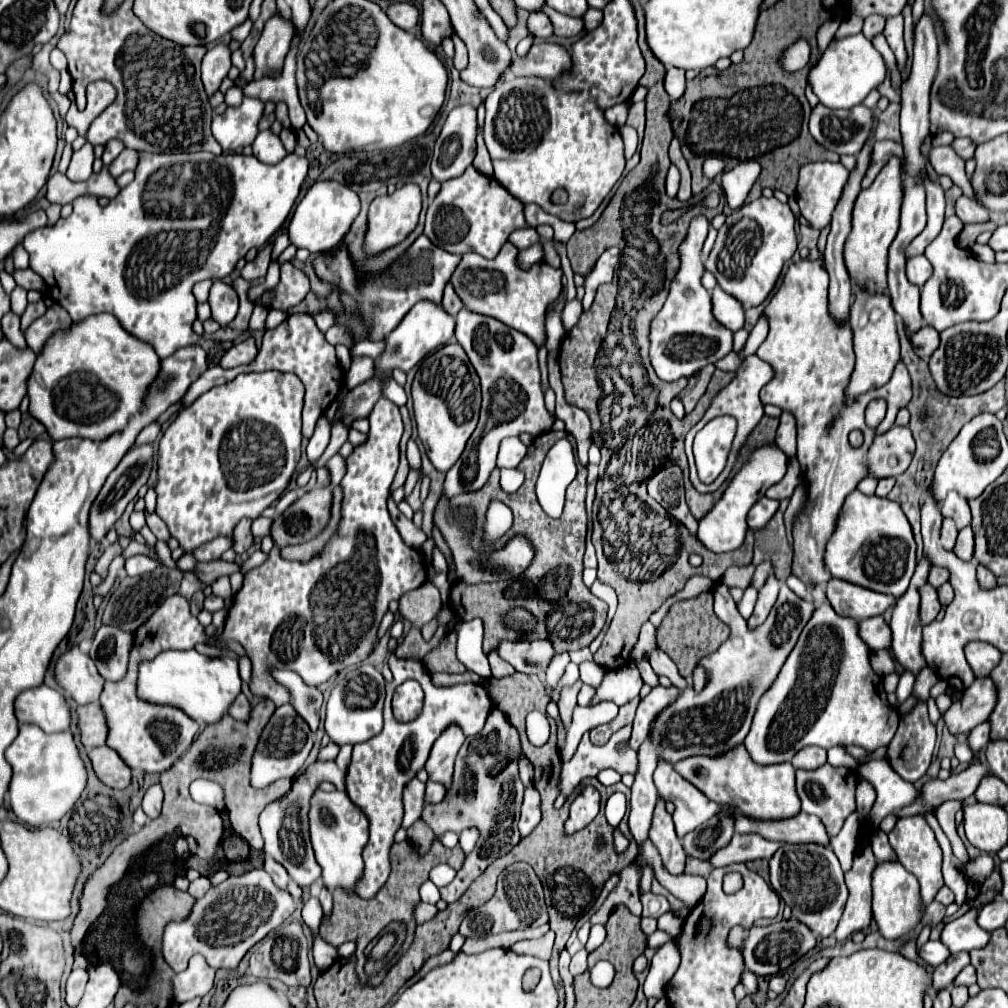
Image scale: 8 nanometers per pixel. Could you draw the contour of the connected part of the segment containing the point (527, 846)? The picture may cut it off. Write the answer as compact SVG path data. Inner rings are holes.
M595 777L589 779L591 785L595 785L599 789L601 796L601 807L599 815L581 831L577 831L575 835L571 837L565 837L563 835L563 809L547 809L543 811L543 819L541 823L533 829L531 835L523 837L519 841L519 845L515 845L507 855L495 859L485 871L483 875L479 875L479 879L475 879L475 883L471 883L471 887L463 893L463 897L459 901L469 901L471 903L487 903L493 893L495 893L495 883L497 883L497 877L499 873L505 869L505 865L511 865L515 861L527 861L531 863L531 867L537 871L543 887L545 887L545 901L547 901L547 909L549 909L549 925L551 929L555 931L555 947L553 947L553 955L550 958L550 970L554 983L558 986L561 983L561 978L558 969L559 953L565 949L565 943L577 923L577 919L581 917L583 913L583 907L589 907L593 905L593 899L599 897L601 893L601 887L603 883L607 881L607 877L611 873L619 873L623 868L633 863L638 855L638 847L635 843L632 835L629 835L628 816L630 811L629 800L631 795L630 788L623 785L623 783L617 783L613 787L605 787L601 785ZM614 792L622 792L626 795L628 807L626 816L622 819L617 826L617 829L623 833L623 835L629 840L629 846L622 854L617 854L613 848L613 831L615 827L611 827L603 815L607 797ZM599 835L603 835L603 841L605 845L598 847L597 839ZM549 873L557 873L557 879L551 879L551 883L547 883L545 875Z

